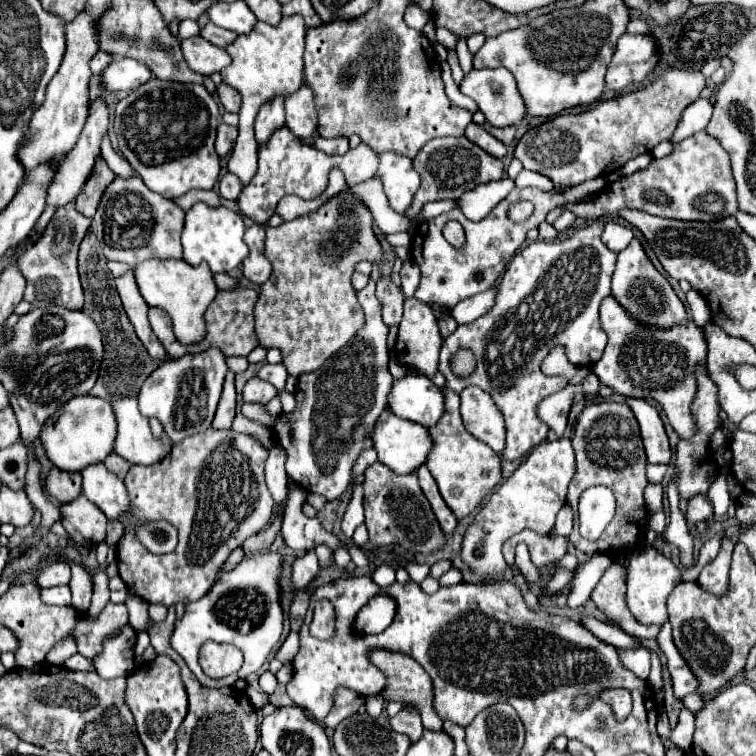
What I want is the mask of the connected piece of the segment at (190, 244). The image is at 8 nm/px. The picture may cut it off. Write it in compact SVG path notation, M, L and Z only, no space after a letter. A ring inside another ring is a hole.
M196 203L190 211L186 211L186 225L182 231L182 247L184 247L184 261L190 265L200 265L206 261L212 273L226 273L238 267L246 255L248 247L242 239L244 235L244 219L240 213L228 207L208 207L204 203Z

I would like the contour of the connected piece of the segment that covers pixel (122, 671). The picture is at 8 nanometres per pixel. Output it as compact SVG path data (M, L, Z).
M126 625L118 635L112 635L102 643L102 655L92 659L94 671L102 679L116 679L126 677L134 671L134 645L136 645L136 631Z

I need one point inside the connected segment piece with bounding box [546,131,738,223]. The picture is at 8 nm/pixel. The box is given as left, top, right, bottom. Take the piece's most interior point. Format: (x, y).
(694, 183)

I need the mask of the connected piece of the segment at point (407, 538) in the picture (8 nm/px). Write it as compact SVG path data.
M374 463L364 471L364 511L366 527L370 533L370 543L374 547L400 545L412 553L432 553L444 543L442 529L430 509L428 499L424 497L416 473L396 475L382 463Z

